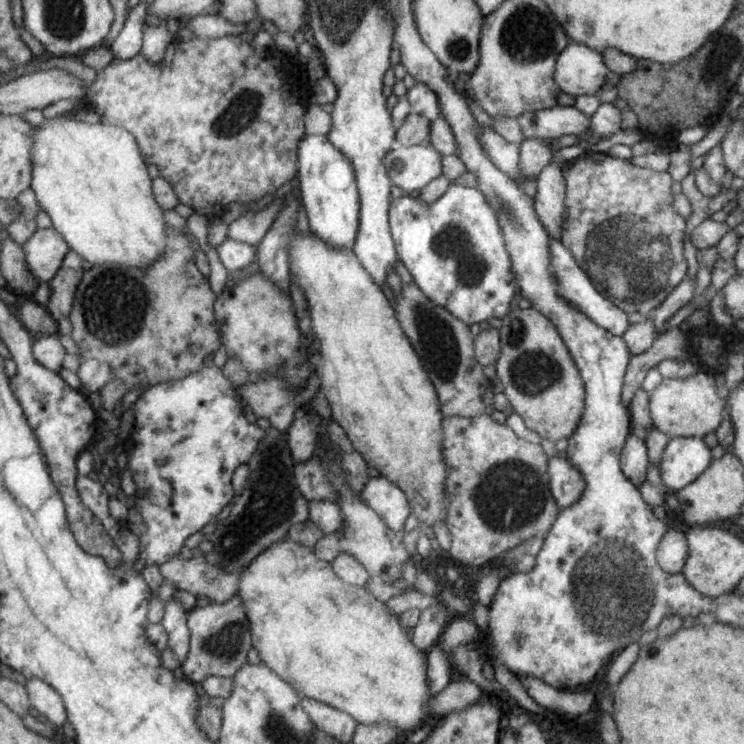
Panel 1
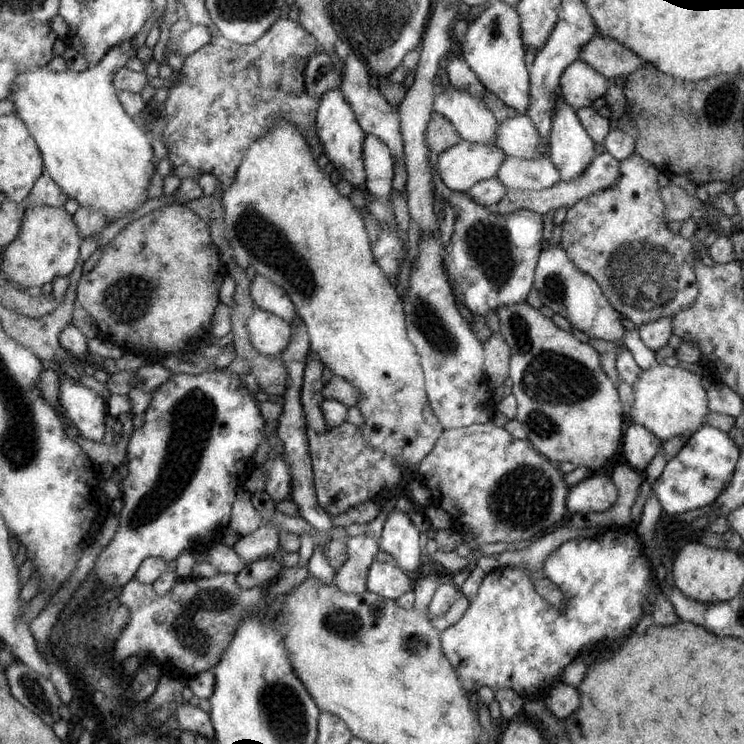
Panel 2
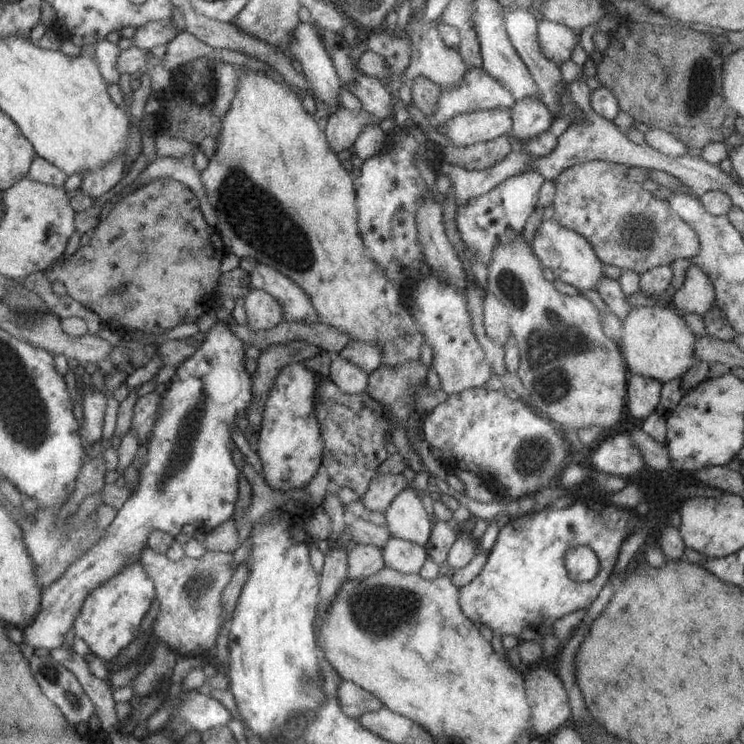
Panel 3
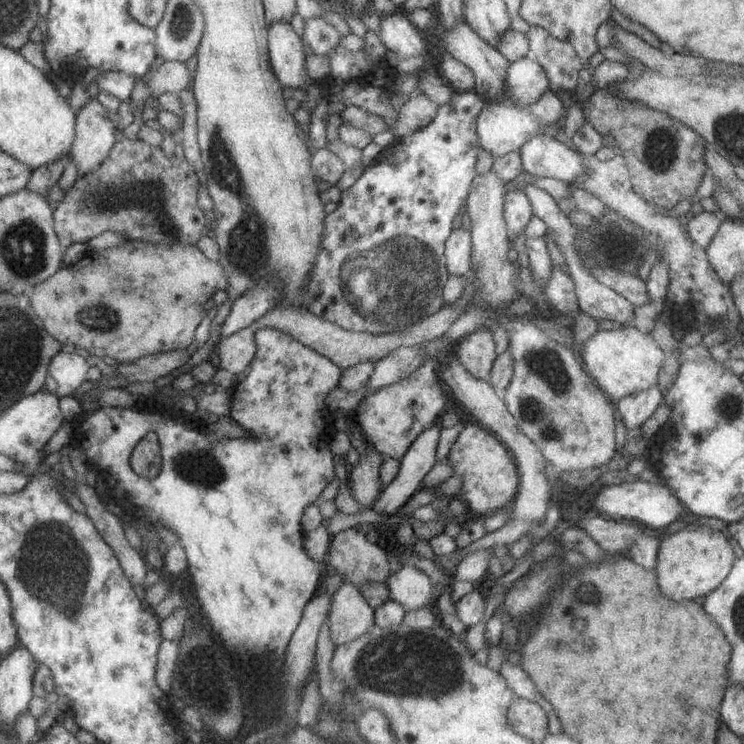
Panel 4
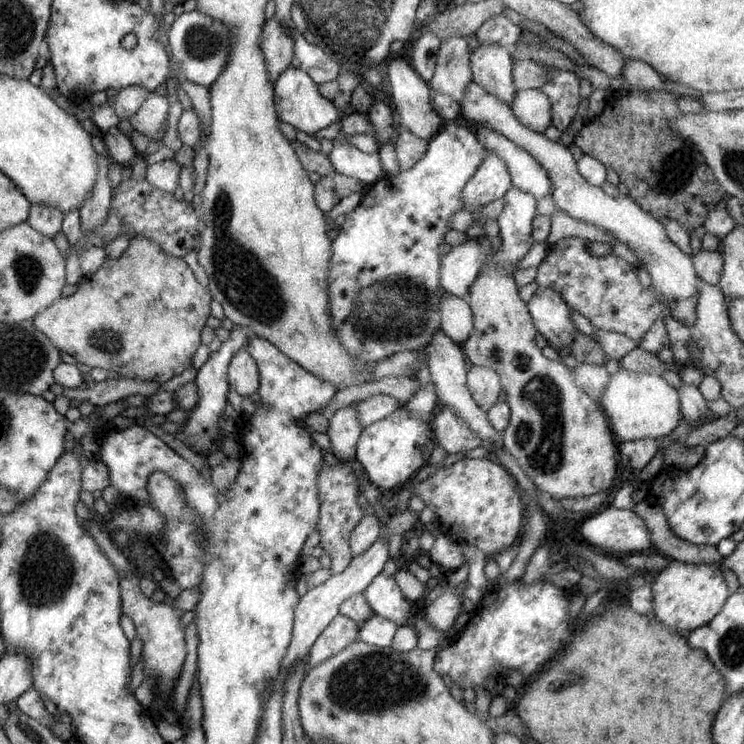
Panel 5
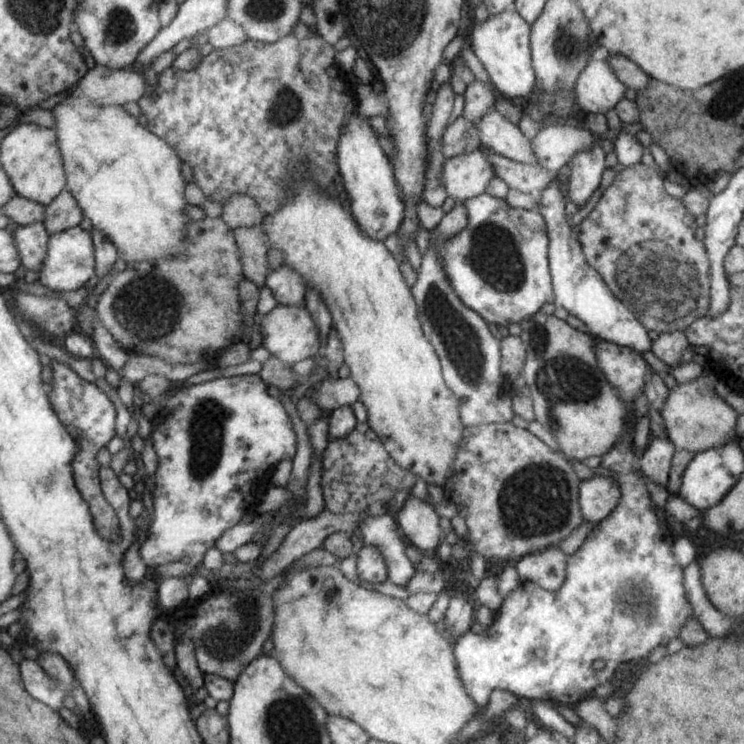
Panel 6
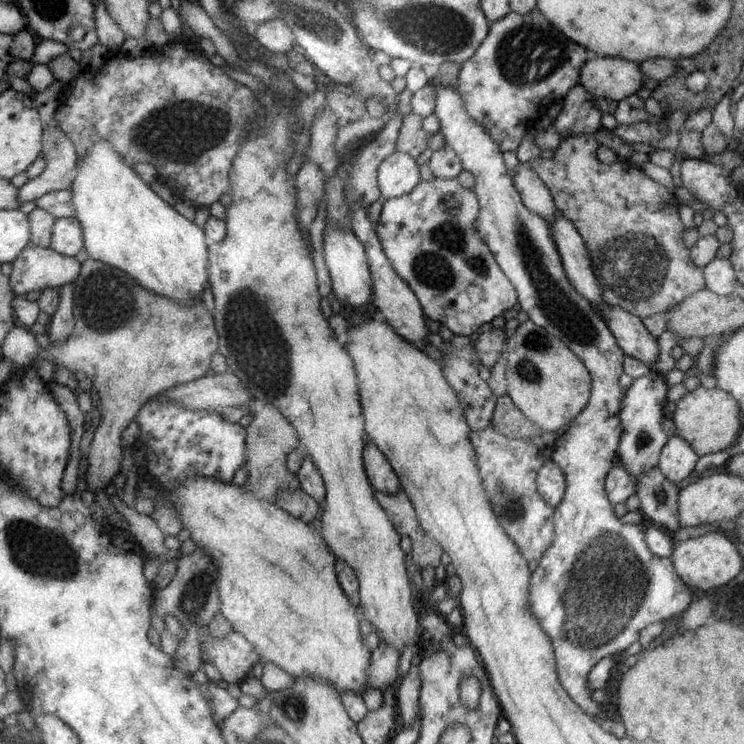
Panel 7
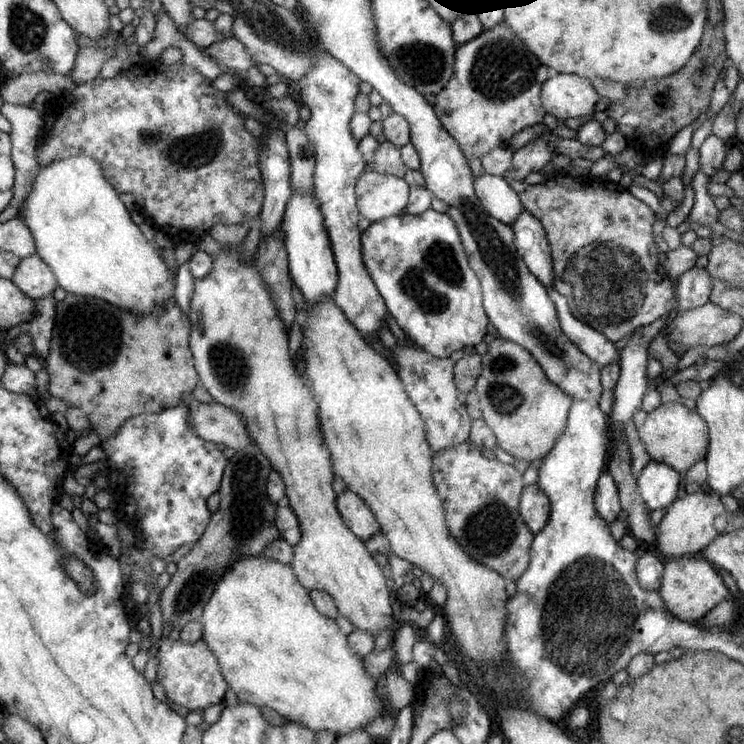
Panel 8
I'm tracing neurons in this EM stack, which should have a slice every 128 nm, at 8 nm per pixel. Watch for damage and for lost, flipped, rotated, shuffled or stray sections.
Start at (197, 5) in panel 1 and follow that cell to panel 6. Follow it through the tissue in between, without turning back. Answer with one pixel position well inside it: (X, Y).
(201, 11)

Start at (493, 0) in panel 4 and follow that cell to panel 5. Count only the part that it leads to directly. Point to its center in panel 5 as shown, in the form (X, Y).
(492, 65)

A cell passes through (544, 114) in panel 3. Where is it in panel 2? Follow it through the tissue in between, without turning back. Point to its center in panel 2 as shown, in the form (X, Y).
(574, 29)

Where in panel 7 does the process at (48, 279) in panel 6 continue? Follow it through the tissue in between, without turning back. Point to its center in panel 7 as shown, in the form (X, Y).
(67, 238)

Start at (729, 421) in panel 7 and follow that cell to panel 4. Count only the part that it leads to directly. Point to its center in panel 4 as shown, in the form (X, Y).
(625, 361)

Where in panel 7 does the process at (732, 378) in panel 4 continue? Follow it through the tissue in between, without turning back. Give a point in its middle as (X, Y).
(677, 460)

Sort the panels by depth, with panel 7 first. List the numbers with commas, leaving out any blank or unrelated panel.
7, 8, 1, 6, 2, 3, 5, 4

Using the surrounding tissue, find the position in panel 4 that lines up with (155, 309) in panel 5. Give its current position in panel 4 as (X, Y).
(154, 288)

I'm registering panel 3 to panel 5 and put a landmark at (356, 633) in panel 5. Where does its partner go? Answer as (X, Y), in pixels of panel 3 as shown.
(387, 570)

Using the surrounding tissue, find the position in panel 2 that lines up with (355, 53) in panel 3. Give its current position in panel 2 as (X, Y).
(369, 84)

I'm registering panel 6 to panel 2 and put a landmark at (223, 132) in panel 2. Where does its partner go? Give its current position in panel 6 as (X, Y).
(241, 141)

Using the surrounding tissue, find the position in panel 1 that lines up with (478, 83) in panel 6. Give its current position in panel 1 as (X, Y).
(434, 70)

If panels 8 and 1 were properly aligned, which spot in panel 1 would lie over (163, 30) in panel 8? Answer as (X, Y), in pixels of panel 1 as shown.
(186, 3)

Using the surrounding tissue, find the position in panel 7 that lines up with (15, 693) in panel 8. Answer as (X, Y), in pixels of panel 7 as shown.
(35, 668)

